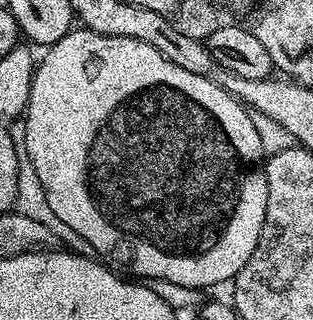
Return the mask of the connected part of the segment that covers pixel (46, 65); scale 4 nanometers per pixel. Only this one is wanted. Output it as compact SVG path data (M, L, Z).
M79 26L44 52L47 53L41 56L35 76L31 79L31 93L25 113L25 142L33 170L37 178L41 178L43 193L53 214L57 214L57 218L61 218L69 230L77 230L77 234L81 234L81 238L93 246L95 256L102 263L128 277L142 278L144 281L165 278L165 282L177 282L177 286L200 290L215 288L226 280L227 283L234 281L235 275L241 266L245 266L245 262L249 262L249 254L253 254L257 246L267 205L267 173L263 165L265 155L252 113L221 86L209 82L209 78L201 78L201 74L189 74L189 70L173 66L173 62L153 50L153 46L137 38L106 36Z

